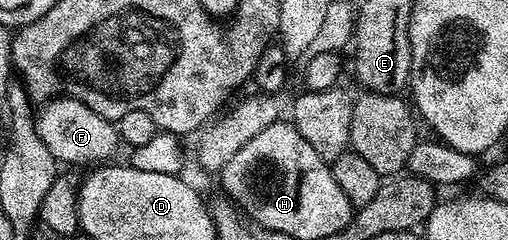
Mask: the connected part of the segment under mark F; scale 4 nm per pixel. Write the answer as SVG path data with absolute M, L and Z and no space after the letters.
M61 96L43 103L36 114L36 127L38 136L42 136L42 144L50 148L50 152L60 164L64 162L100 164L111 159L108 157L115 152L116 146L121 145L117 127L109 119L98 116L94 108L90 108L77 98Z

